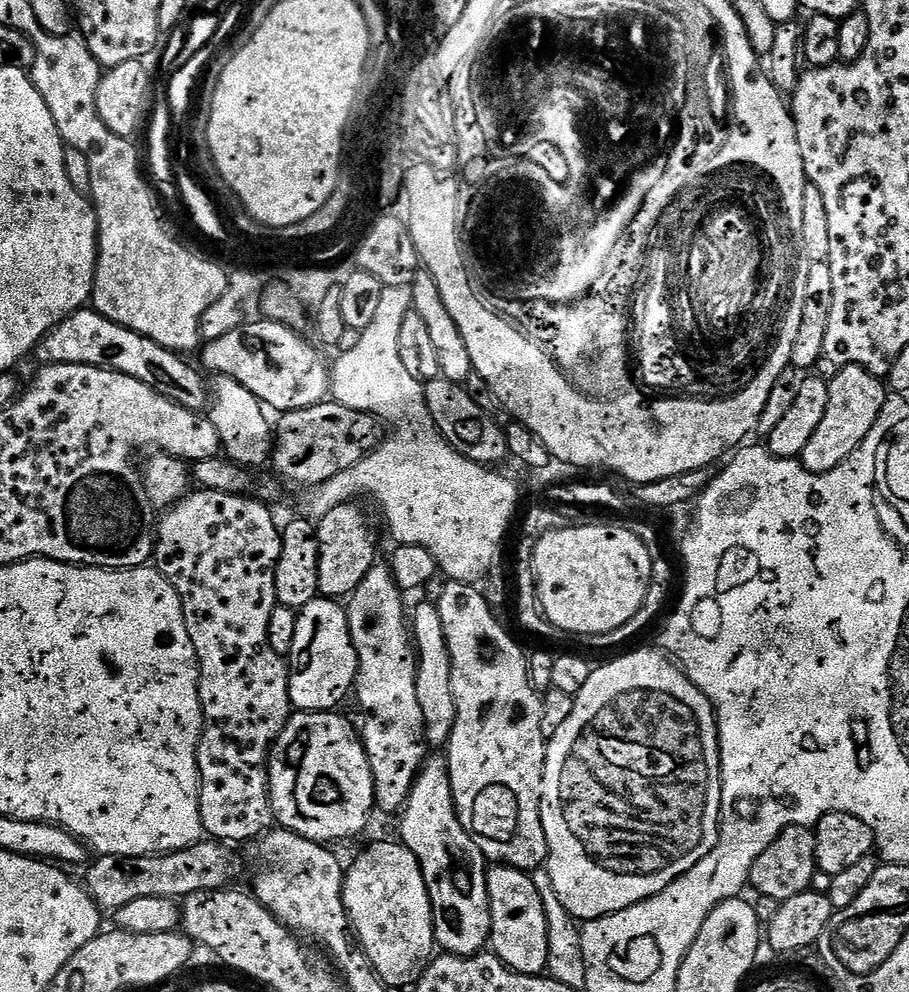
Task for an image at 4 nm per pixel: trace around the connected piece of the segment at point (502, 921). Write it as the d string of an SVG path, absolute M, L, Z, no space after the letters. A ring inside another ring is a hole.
M496 864L488 869L488 900L492 919L491 951L510 970L539 976L548 966L548 923L535 879L523 868Z

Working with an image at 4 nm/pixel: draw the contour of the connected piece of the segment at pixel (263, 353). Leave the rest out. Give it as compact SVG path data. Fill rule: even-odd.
M257 318L253 324L243 322L220 338L207 341L198 357L216 376L234 378L250 394L260 399L273 413L283 414L299 408L323 404L332 391L332 369L315 343L300 337L301 333L285 324Z

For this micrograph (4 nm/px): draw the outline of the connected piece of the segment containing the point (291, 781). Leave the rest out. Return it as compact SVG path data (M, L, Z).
M293 711L288 717L284 728L276 736L276 741L272 744L272 750L268 753L268 798L272 802L272 814L275 823L285 832L293 832L307 840L313 840L315 844L325 846L335 845L335 840L348 840L351 836L356 836L368 824L372 812L376 808L376 794L374 792L374 774L370 770L368 755L364 749L364 744L360 741L357 729L352 728L340 717L339 711L331 712L297 712Z

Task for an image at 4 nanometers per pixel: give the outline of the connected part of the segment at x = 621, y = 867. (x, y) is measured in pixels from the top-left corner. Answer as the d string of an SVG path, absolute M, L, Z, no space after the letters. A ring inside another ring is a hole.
M640 648L637 652L628 652L625 656L620 656L617 660L612 660L609 664L602 665L601 668L600 665L593 667L590 674L590 682L586 682L586 686L582 686L582 690L572 701L570 718L566 718L566 722L562 722L562 726L558 726L558 730L550 737L546 744L546 751L544 753L544 789L540 795L540 817L542 818L542 826L546 830L546 842L548 843L546 871L552 878L554 894L558 894L558 902L562 902L562 906L571 914L573 920L577 922L597 920L603 916L614 914L618 910L626 910L630 906L640 904L646 898L666 890L666 886L670 886L670 882L674 882L682 874L686 874L691 868L698 866L698 862L702 862L706 858L706 854L710 854L714 850L714 846L718 842L722 786L720 785L720 733L716 730L716 713L712 710L712 703L702 694L702 690L698 690L698 686L692 684L691 678L688 677L688 673L684 671L683 667L675 659L669 658L663 651L661 652L655 652L652 648Z

